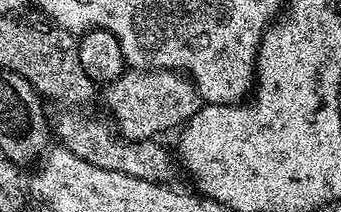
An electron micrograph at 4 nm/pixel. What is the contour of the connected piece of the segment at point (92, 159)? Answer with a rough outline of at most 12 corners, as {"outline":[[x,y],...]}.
{"outline":[[61,111],[63,146],[99,169],[168,184],[160,142],[122,139],[108,118]]}

